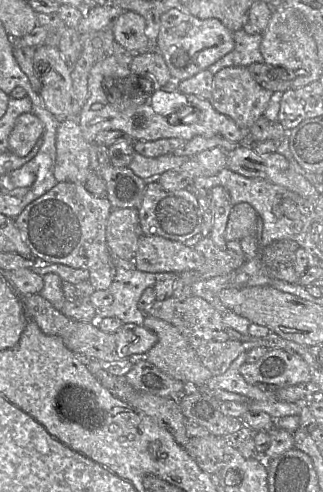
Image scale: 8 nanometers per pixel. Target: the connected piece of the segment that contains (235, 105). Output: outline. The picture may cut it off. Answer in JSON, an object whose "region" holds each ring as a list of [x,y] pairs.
{"region":[[[245,66],[222,68],[214,75],[211,98],[214,109],[232,120],[242,129],[248,129],[261,117],[275,94],[262,88],[251,76]]]}

